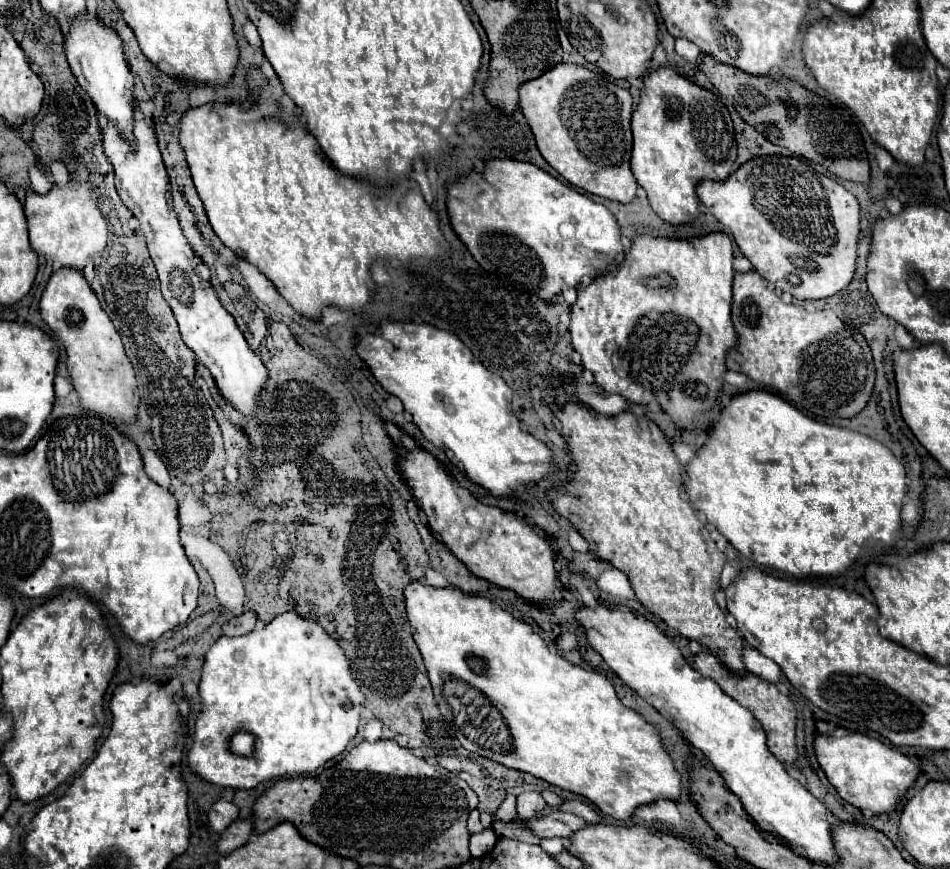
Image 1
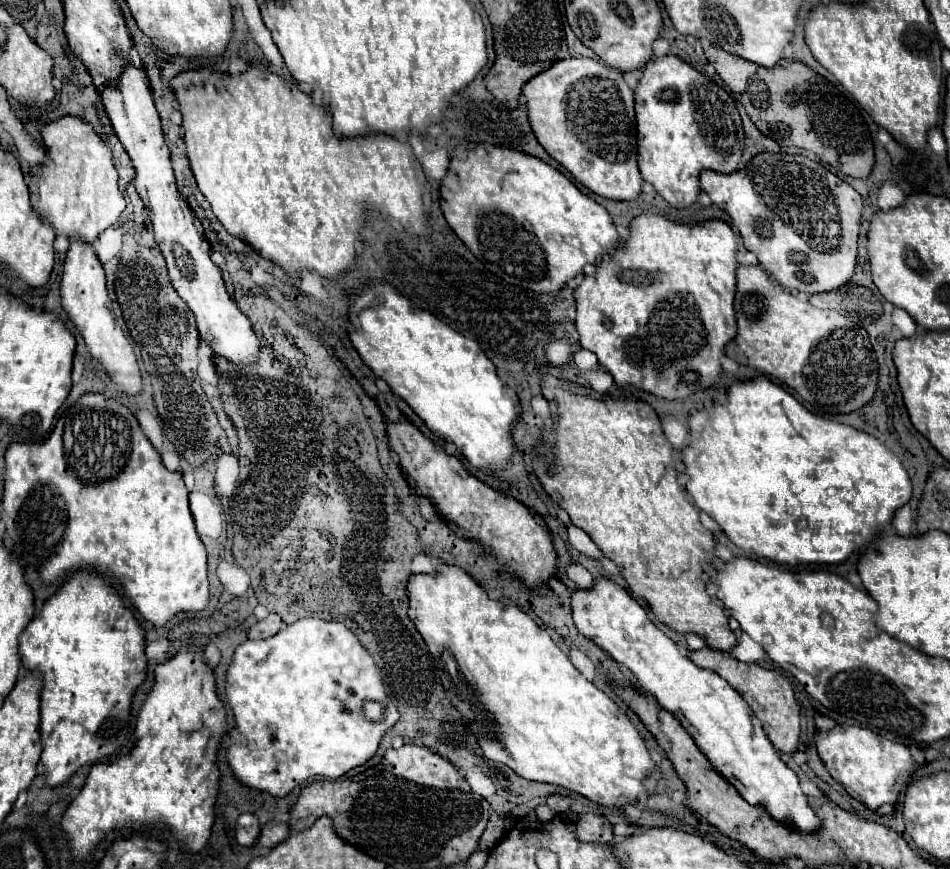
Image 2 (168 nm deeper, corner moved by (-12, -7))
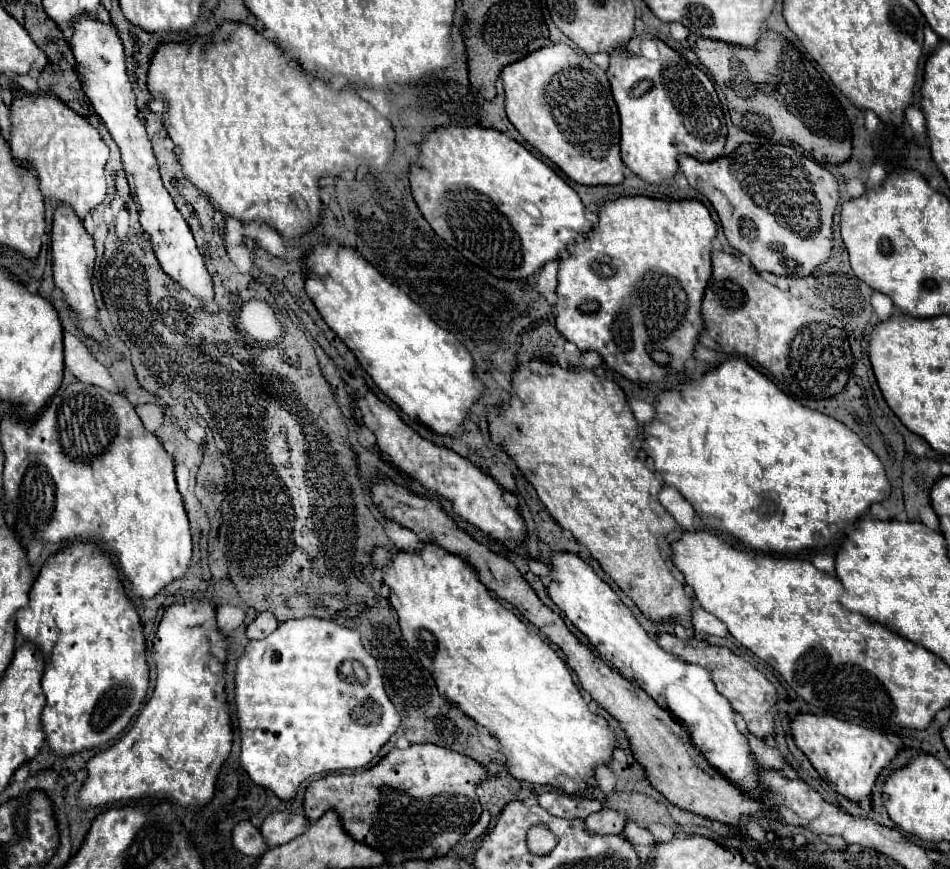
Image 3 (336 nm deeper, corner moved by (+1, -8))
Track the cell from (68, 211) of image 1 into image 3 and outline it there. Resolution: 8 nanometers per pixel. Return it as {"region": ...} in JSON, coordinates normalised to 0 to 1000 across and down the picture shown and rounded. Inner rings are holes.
{"region":[[[16,105],[12,128],[12,176],[14,183],[39,199],[41,206],[41,220],[45,227],[52,227],[56,238],[71,236],[79,243],[79,247],[87,254],[92,245],[102,241],[113,224],[113,211],[108,201],[108,192],[115,183],[115,169],[108,165],[106,155],[100,146],[96,146],[89,137],[85,137],[79,128],[68,123],[64,116],[60,116],[56,109],[26,109],[24,105]]]}

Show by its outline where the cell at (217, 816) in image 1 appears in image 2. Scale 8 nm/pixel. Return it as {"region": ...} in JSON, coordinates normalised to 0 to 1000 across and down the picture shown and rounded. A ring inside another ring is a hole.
{"region":[[[255,937],[248,946],[248,967],[255,974],[267,974],[274,960],[274,946],[267,937]]]}

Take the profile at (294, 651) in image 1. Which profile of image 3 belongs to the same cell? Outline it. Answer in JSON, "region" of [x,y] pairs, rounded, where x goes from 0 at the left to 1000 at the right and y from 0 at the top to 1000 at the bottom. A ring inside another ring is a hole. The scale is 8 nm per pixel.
{"region":[[[334,710],[300,715],[281,735],[260,740],[247,770],[247,814],[252,825],[256,887],[268,903],[285,908],[298,922],[308,919],[317,899],[325,896],[327,892],[355,890],[386,880],[397,869],[399,860],[416,843],[422,827],[405,800],[397,763],[384,749],[376,726]],[[361,761],[376,761],[380,768],[384,768],[386,781],[372,781],[374,786],[361,781],[357,777]],[[386,807],[393,816],[388,816],[384,830],[374,827],[374,816]]]}

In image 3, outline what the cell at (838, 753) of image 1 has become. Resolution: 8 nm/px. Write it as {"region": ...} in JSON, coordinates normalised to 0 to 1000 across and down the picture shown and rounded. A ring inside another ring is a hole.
{"region":[[[839,823],[833,830],[837,857],[849,869],[858,887],[879,903],[879,910],[894,922],[908,922],[917,915],[925,890],[942,873],[944,857],[940,857],[929,843],[911,839],[900,832],[892,832],[879,825],[860,823]]]}

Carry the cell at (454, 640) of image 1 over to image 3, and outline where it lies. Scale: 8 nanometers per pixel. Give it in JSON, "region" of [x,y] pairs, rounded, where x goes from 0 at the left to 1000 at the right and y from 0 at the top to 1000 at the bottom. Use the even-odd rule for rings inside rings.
{"region":[[[447,627],[447,632],[437,636],[397,632],[393,646],[397,652],[412,646],[403,662],[403,671],[412,678],[409,692],[420,708],[424,735],[439,749],[445,768],[456,777],[462,800],[479,809],[523,850],[532,883],[542,896],[582,903],[597,915],[614,917],[628,883],[643,878],[649,846],[635,825],[620,818],[595,761],[536,701],[517,689],[513,675],[485,641],[464,634],[464,629]]]}

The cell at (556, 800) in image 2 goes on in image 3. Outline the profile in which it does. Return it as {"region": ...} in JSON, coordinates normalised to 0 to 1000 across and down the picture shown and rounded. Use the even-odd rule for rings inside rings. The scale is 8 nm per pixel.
{"region":[[[569,913],[565,917],[565,924],[576,931],[580,938],[586,940],[609,940],[616,942],[618,938],[633,933],[633,924],[626,919],[618,919],[618,917],[603,917],[603,915],[595,915],[595,913]]]}

